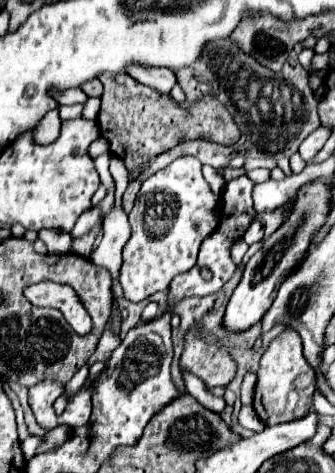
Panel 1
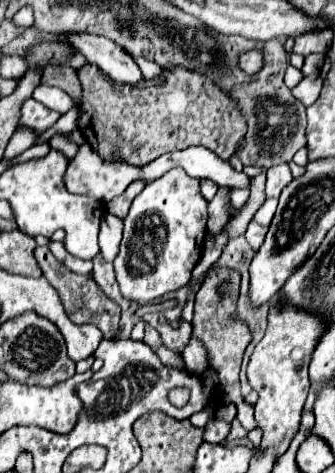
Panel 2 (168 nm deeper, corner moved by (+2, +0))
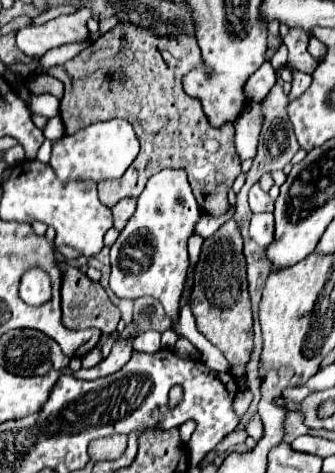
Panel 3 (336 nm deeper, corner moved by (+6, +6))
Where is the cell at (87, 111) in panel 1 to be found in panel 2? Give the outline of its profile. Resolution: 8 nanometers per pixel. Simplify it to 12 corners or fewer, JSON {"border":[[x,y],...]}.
{"border":[[74,105],[49,129],[39,142],[78,128],[79,105]]}

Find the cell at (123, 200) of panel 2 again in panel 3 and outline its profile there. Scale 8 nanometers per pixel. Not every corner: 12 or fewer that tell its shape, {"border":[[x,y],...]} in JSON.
{"border":[[121,200],[111,210],[121,230],[135,212],[135,200]]}

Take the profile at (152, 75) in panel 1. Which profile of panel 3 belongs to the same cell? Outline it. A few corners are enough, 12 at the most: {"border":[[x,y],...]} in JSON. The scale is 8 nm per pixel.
{"border":[[87,8],[41,26],[17,30],[17,46],[31,58],[83,42]]}

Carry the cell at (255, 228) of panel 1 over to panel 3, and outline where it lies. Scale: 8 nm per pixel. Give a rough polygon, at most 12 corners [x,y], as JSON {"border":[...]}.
{"border":[[253,214],[249,234],[267,248],[273,242],[273,214]]}

